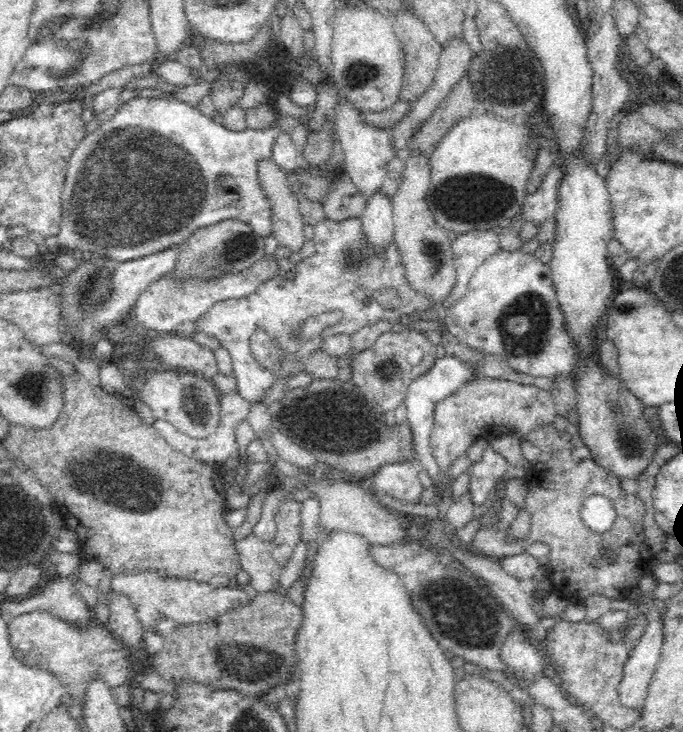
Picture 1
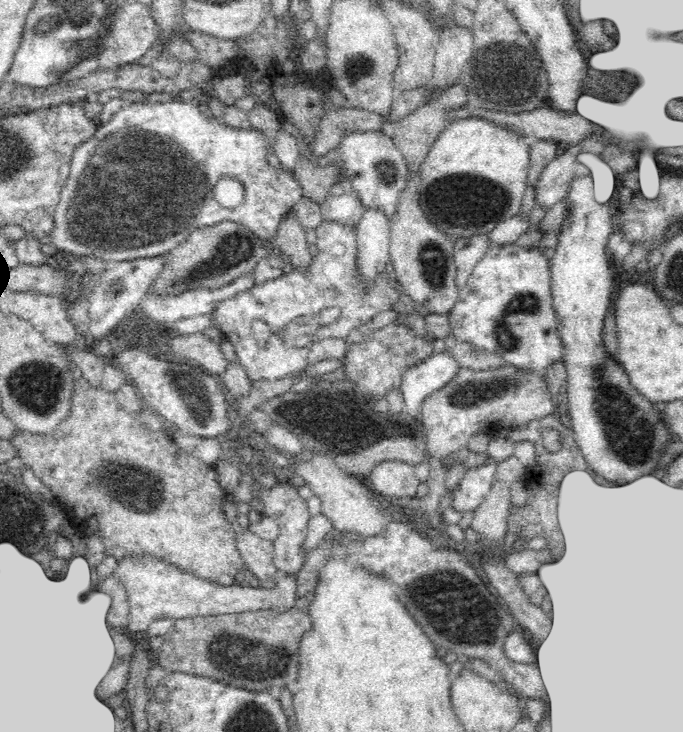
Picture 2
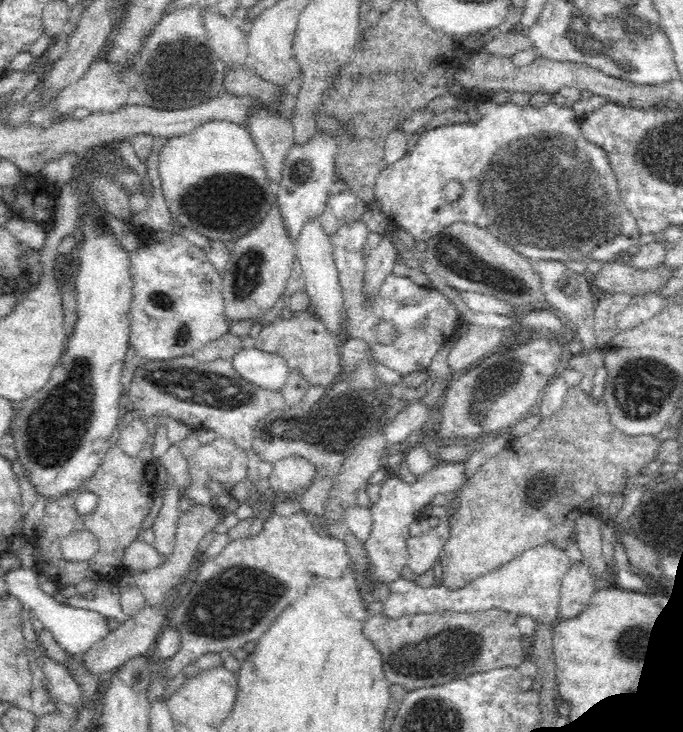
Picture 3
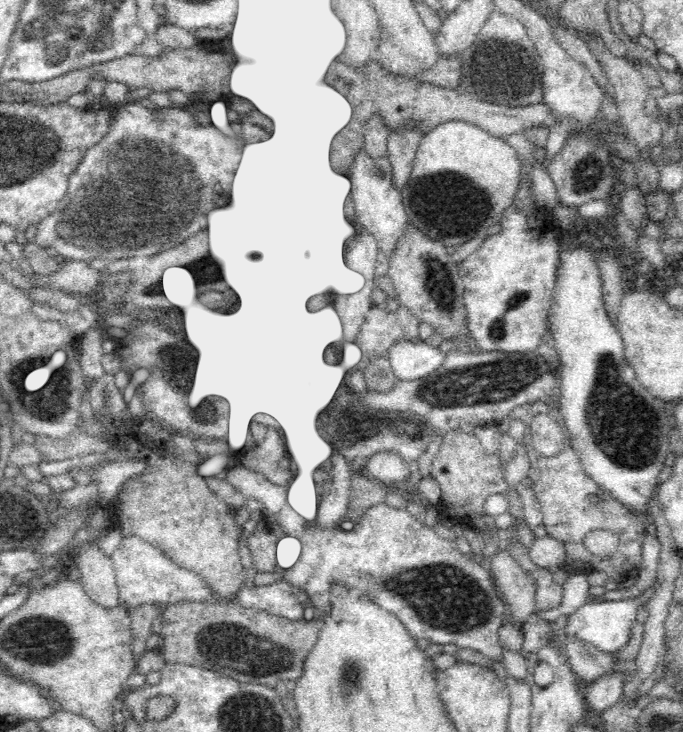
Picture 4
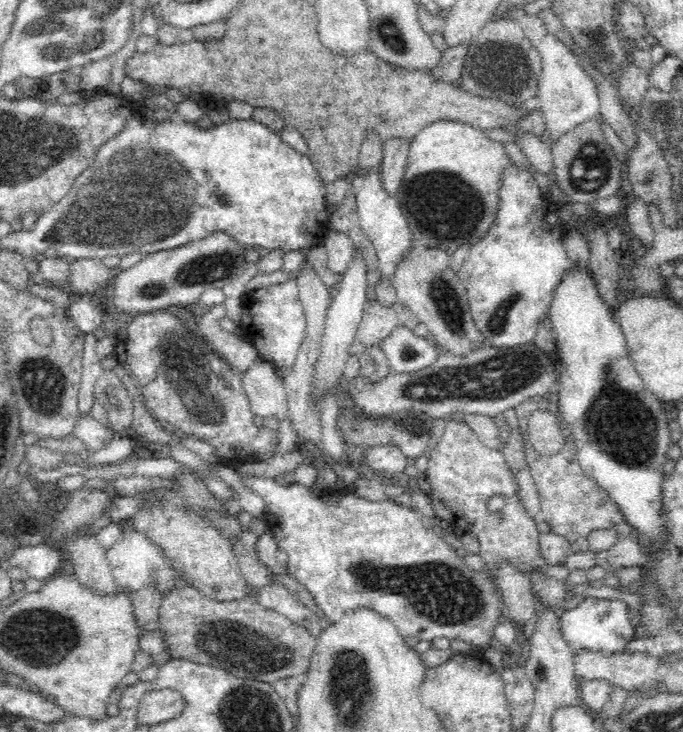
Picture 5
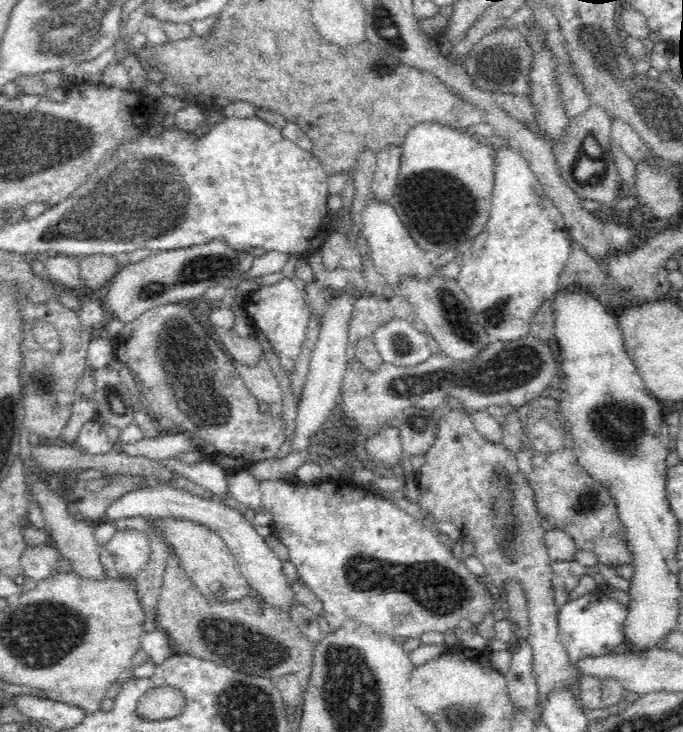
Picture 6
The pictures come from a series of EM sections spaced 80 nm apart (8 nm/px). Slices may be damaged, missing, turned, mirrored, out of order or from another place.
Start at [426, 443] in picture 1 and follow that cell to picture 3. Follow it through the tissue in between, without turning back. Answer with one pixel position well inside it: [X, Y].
[268, 371]

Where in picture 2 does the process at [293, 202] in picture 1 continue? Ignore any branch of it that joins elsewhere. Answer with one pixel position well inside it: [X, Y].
[290, 238]

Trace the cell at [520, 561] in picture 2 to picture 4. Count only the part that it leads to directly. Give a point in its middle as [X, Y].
[547, 553]

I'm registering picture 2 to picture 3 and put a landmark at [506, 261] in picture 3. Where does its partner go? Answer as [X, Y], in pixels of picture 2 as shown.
[176, 261]

